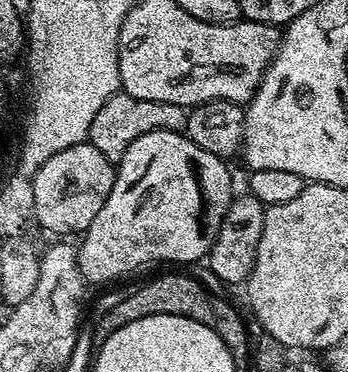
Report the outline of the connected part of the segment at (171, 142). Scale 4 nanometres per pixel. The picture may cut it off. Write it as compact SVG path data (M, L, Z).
M167 128L141 134L129 150L117 161L113 190L105 198L105 206L97 212L97 218L81 234L78 241L79 274L88 285L103 284L115 280L142 264L154 260L172 260L172 265L187 266L194 260L208 255L209 236L203 233L203 188L207 192L219 192L231 184L228 166L222 159L199 148L182 131L171 132Z

